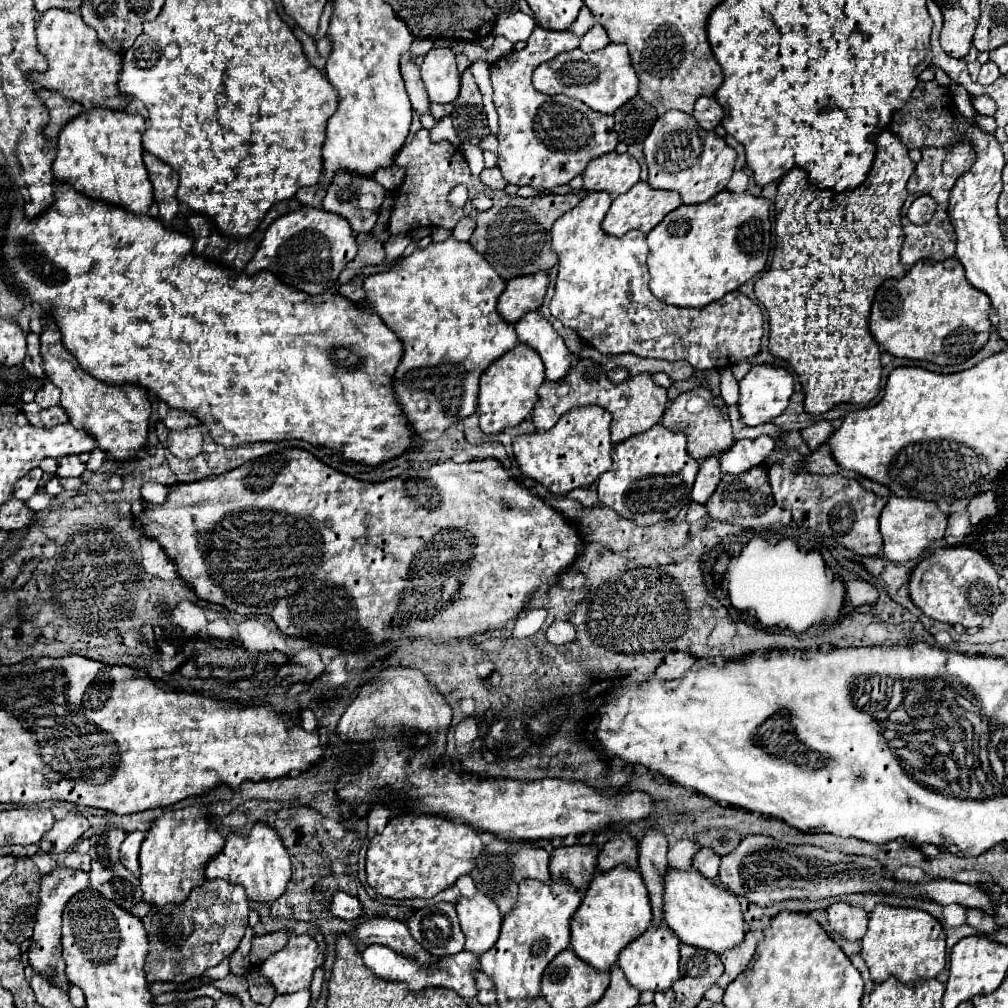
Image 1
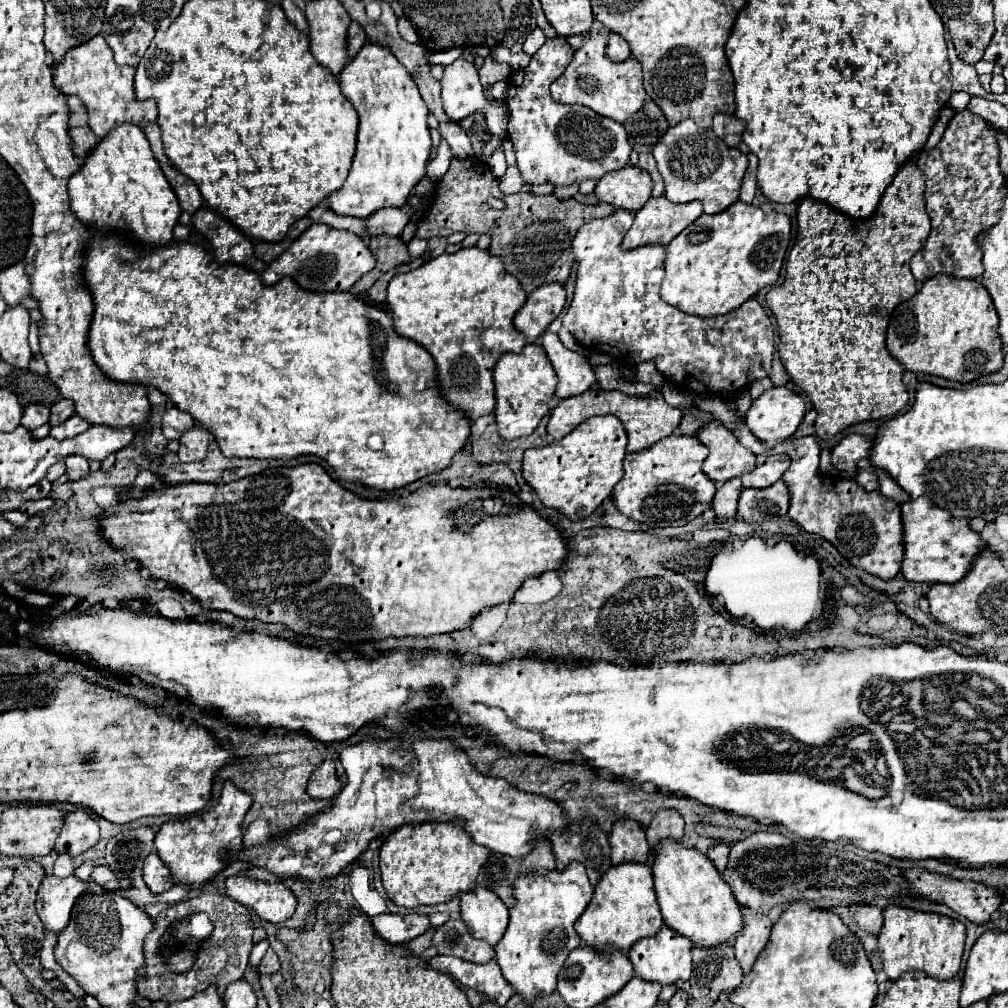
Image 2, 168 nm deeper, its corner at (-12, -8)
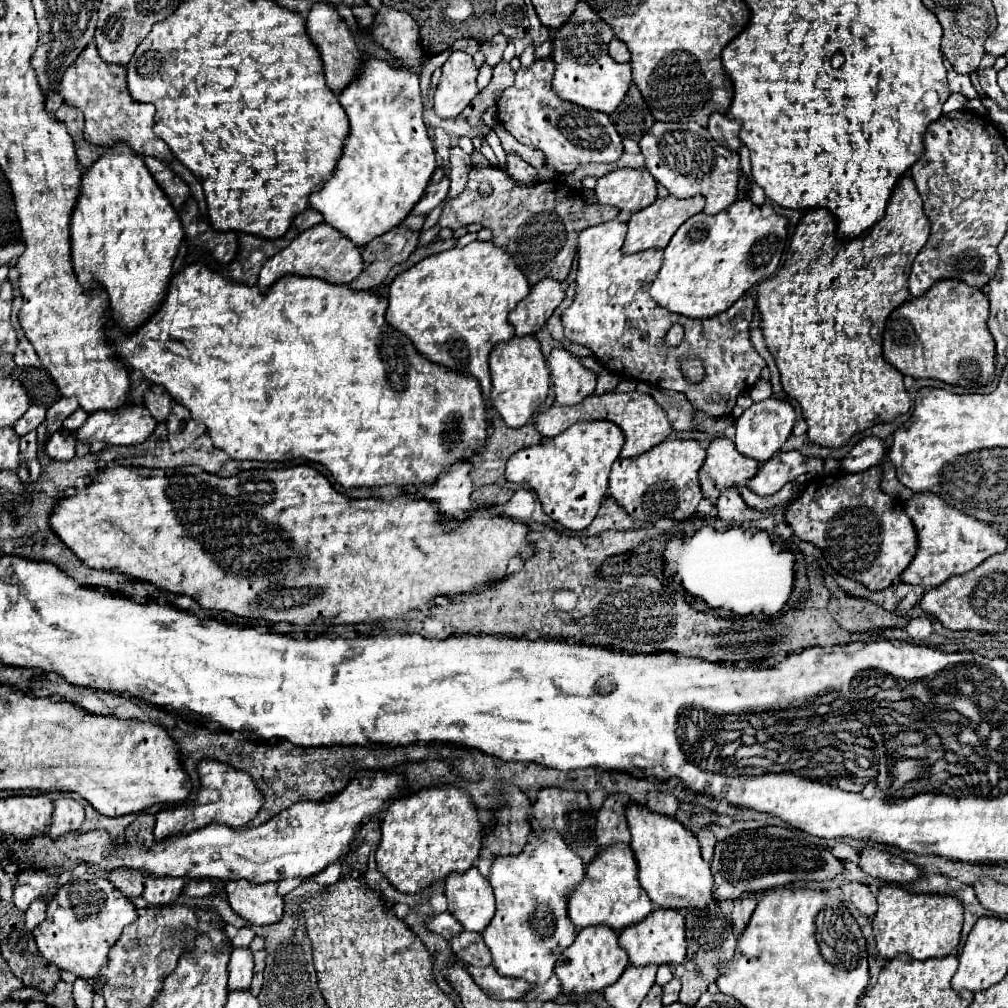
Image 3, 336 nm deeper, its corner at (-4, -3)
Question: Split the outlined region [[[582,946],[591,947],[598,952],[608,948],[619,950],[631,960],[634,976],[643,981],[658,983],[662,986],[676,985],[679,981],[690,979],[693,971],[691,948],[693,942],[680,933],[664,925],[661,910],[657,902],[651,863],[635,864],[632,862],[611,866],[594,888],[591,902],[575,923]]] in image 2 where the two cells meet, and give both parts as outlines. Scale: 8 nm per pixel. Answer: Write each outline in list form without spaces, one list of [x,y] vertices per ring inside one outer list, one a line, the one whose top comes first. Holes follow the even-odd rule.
[[[632,862],[619,866],[611,866],[601,877],[594,888],[591,902],[587,905],[581,917],[575,923],[575,931],[579,934],[582,946],[591,947],[598,952],[608,948],[619,950],[627,954],[636,941],[653,937],[664,924],[661,910],[657,902],[651,863],[635,864]]]
[[[664,924],[653,937],[636,941],[627,952],[634,969],[634,976],[643,981],[658,983],[662,986],[676,985],[679,981],[690,979],[693,971],[691,948],[693,942]]]

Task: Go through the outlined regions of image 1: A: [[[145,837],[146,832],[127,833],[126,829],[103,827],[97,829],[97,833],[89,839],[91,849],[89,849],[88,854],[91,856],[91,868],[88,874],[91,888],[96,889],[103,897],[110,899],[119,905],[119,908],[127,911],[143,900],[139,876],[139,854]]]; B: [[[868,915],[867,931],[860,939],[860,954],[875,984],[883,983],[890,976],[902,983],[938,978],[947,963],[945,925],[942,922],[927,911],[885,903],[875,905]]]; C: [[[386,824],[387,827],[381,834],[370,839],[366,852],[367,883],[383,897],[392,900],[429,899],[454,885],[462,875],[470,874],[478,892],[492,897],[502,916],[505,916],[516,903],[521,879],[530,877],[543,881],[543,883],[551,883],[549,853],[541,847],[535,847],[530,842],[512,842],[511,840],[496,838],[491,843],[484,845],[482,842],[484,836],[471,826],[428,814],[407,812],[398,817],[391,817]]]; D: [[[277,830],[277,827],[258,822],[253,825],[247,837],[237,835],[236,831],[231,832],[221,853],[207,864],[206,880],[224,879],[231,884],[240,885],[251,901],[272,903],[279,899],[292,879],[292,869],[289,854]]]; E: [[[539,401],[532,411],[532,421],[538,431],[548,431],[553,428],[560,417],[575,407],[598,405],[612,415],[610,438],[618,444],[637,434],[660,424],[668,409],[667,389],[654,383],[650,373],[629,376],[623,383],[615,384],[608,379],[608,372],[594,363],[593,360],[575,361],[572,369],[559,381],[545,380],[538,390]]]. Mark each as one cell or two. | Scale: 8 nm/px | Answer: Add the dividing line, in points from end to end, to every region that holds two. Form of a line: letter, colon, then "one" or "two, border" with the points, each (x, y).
A: two, border (128, 834), (120, 844), (119, 857), (122, 864), (128, 870), (138, 875)
B: one
C: two, border (484, 845), (474, 860), (474, 866), (470, 870), (470, 874)
D: one
E: one

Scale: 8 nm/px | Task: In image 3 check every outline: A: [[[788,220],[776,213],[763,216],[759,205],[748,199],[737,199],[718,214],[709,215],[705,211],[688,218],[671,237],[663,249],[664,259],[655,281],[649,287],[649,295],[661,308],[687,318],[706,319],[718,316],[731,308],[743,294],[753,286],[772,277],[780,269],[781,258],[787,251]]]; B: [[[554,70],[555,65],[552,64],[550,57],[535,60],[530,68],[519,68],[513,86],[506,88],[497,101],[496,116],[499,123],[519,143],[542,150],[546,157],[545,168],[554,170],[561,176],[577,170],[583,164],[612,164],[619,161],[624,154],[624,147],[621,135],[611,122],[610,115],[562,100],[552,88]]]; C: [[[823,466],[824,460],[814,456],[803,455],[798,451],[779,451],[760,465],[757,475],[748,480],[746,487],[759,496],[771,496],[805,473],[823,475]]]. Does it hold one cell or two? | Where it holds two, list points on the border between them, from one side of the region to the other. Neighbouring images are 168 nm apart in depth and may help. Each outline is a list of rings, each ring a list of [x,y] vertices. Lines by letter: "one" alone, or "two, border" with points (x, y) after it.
A: one
B: one
C: one

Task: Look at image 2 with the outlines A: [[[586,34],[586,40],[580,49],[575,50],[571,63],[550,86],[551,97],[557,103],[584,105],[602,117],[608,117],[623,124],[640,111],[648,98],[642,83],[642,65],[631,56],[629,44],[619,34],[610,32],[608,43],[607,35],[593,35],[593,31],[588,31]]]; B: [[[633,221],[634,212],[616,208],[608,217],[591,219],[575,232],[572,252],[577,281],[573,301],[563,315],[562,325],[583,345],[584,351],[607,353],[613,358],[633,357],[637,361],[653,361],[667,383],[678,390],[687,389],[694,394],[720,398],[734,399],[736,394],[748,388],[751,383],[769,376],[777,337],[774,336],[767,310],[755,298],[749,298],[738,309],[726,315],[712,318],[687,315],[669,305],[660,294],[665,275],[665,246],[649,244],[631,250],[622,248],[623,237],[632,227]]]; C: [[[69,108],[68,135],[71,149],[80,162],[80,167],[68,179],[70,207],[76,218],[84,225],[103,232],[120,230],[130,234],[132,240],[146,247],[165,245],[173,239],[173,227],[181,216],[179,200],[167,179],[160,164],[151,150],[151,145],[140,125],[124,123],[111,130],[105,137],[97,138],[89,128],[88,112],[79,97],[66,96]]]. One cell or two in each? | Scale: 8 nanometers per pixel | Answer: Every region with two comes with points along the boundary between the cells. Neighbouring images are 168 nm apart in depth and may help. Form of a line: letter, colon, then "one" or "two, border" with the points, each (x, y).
A: two, border (607, 43), (605, 45), (606, 55), (612, 60), (624, 60), (630, 56)
B: one
C: two, border (100, 138), (86, 153), (84, 158), (79, 161)

